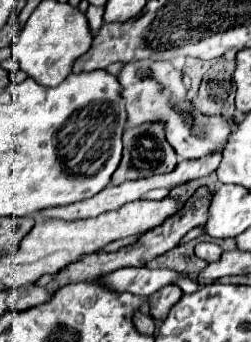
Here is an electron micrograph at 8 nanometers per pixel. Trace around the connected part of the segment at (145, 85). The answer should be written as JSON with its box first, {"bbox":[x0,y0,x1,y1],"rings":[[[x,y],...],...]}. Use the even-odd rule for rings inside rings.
{"bbox":[119,61,233,159],"rings":[[[133,61],[119,73],[119,83],[123,85],[123,97],[127,99],[129,125],[141,125],[147,121],[163,119],[167,123],[167,141],[175,147],[181,159],[199,159],[213,151],[223,151],[227,137],[233,129],[231,119],[205,117],[193,105],[187,103],[187,87],[181,81],[183,71],[171,61]]]}

